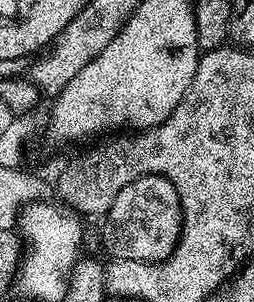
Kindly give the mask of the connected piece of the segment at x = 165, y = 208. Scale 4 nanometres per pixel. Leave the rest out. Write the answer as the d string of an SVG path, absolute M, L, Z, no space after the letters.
M159 175L140 177L132 181L132 185L124 185L124 189L116 193L103 219L106 220L102 223L102 243L106 246L107 256L131 259L134 263L159 263L174 252L174 247L182 236L182 199L176 193L172 181Z

